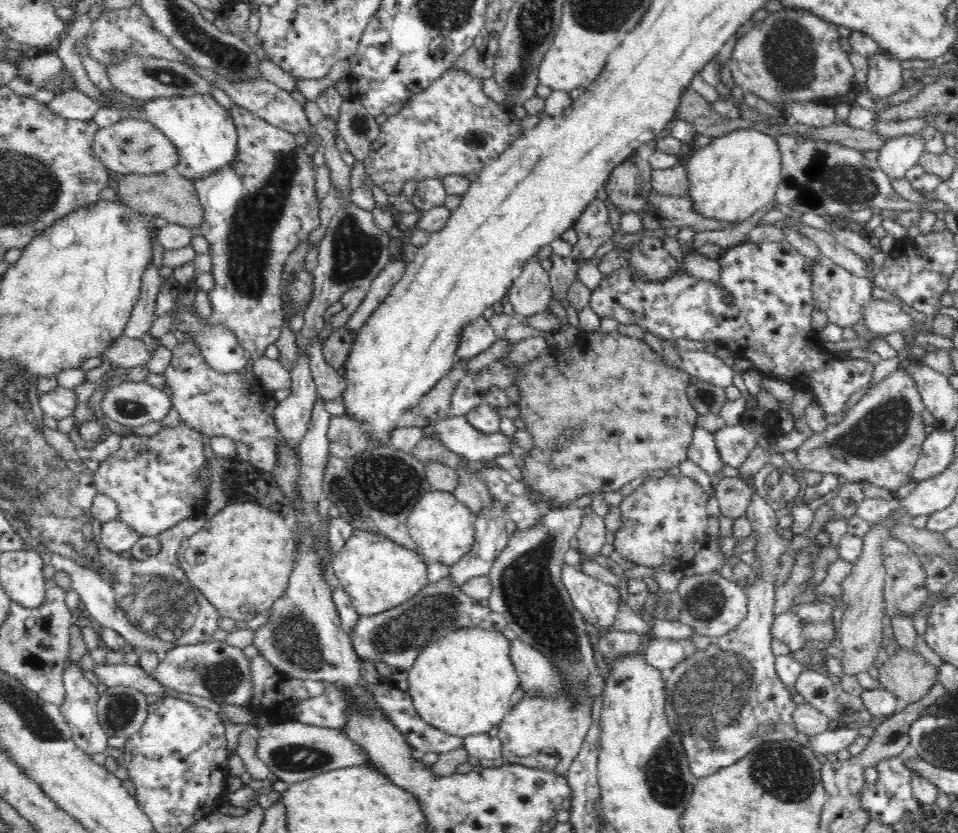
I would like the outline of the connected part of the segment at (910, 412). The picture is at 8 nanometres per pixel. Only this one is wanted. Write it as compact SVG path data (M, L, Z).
M902 364L882 382L872 385L844 419L828 424L824 432L813 432L797 448L796 456L809 471L836 474L850 483L868 481L896 494L900 487L913 481L912 472L923 442L940 428L921 398L916 381Z

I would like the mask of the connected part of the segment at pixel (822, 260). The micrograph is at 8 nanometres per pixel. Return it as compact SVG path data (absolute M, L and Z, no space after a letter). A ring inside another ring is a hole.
M820 255L813 260L812 296L814 306L827 316L828 322L842 329L852 328L854 324L863 322L863 306L872 298L872 279L862 278L838 266L831 258Z

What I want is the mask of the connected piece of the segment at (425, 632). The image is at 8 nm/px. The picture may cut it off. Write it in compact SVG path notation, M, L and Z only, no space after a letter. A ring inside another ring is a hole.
M446 576L438 582L428 584L410 600L373 616L361 616L358 624L352 628L350 635L354 650L360 660L373 664L385 664L395 670L412 668L421 650L436 640L443 639L449 632L464 627L480 627L488 630L502 631L507 628L507 620L490 606L480 606L479 601L464 594L460 586L455 586Z

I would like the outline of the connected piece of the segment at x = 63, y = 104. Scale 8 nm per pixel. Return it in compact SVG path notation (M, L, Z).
M77 88L62 90L47 104L50 112L68 120L90 120L101 108L96 99L84 95Z

